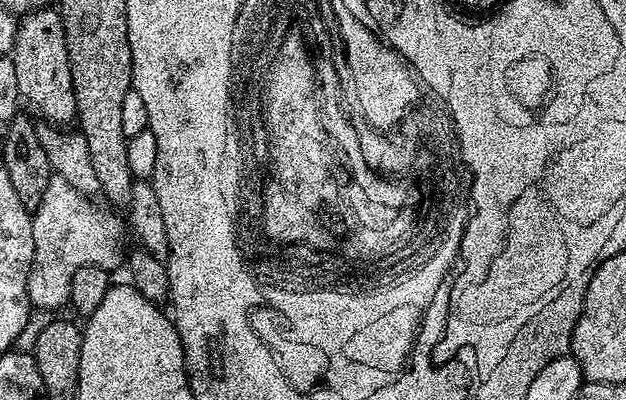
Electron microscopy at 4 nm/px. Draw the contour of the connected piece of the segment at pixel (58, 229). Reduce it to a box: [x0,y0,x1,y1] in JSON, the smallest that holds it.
[28,176,124,312]

